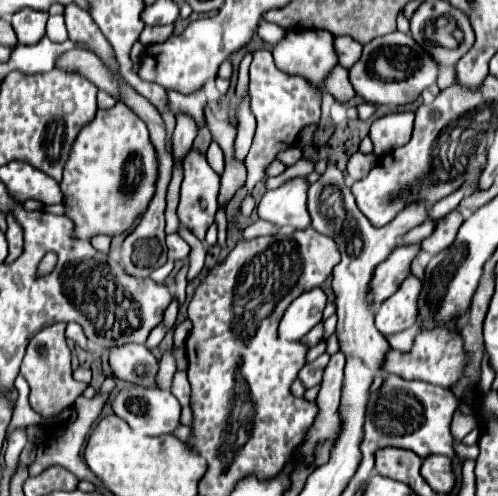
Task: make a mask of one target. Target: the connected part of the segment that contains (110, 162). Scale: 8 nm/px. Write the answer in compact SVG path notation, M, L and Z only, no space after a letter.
M123 104L99 110L97 116L79 130L71 146L71 158L67 158L63 166L63 206L65 216L75 224L73 236L91 240L97 234L117 236L127 232L147 210L155 194L157 178L159 162L143 120Z

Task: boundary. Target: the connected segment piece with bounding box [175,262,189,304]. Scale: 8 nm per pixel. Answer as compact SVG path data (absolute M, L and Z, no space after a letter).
M185 262L185 266L177 272L177 276L175 276L175 294L177 294L177 298L179 298L179 302L183 304L183 300L185 300L185 286L187 286L187 280L185 280L185 276L187 276L187 270L189 270L189 262Z

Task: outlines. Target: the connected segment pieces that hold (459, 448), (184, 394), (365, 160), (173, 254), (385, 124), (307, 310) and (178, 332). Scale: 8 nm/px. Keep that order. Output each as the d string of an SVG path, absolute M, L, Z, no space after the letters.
M455 440L455 458L459 462L465 462L465 460L477 460L480 450L478 444L472 446L465 446L463 442Z
M177 370L177 372L175 372L171 392L173 392L173 396L179 400L179 404L181 404L181 406L189 406L189 396L191 396L191 390L189 390L189 380L187 380L187 374L185 374L183 370Z
M355 152L351 158L349 158L349 164L347 164L347 172L353 180L361 180L363 176L367 176L367 172L377 164L377 156L375 154L361 154L361 152Z
M179 234L167 236L167 256L169 260L185 260L189 256L189 244Z
M399 112L377 118L369 130L369 138L375 146L375 154L383 156L407 144L413 132L413 120L415 120L413 112Z
M313 288L297 296L295 302L289 304L289 308L281 318L279 338L287 342L303 338L315 324L321 322L325 302L327 302L327 296L321 288Z
M187 318L185 322L179 322L179 324L175 326L175 330L173 330L173 344L179 346L179 348L183 348L189 330L191 330L191 320L189 320L189 318Z

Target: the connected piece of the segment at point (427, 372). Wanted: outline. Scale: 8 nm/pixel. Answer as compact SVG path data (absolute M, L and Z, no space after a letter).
M431 330L431 332L417 334L409 352L399 352L391 348L383 370L387 374L397 374L405 380L423 380L443 388L451 388L451 384L459 380L465 362L467 362L467 356L463 352L463 340L459 334L447 332L447 330Z

